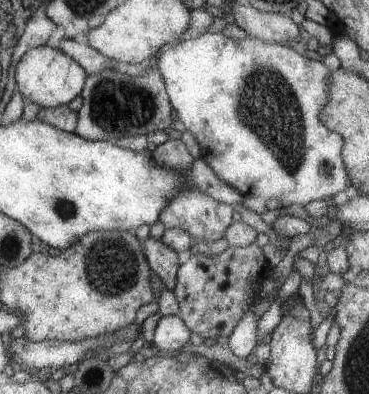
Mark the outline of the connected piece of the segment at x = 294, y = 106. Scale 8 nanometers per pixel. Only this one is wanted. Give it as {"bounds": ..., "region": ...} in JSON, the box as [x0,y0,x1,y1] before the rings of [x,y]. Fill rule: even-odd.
{"bounds":[156,33,352,206],"region":[[[223,33],[200,34],[192,39],[177,40],[172,45],[161,50],[156,69],[162,74],[165,90],[169,95],[169,102],[172,102],[173,110],[177,111],[177,118],[183,123],[185,130],[188,130],[197,141],[200,148],[200,157],[215,171],[215,173],[226,183],[229,183],[243,195],[261,196],[267,200],[274,198],[281,205],[291,206],[291,204],[301,204],[304,206],[312,200],[329,198],[337,194],[340,190],[351,193],[349,186],[352,186],[351,178],[347,172],[347,166],[343,161],[343,138],[340,134],[330,131],[324,123],[320,122],[320,110],[328,101],[328,69],[323,63],[300,56],[291,47],[278,45],[277,43],[263,42],[255,37],[245,37],[241,40],[233,40]]]}

